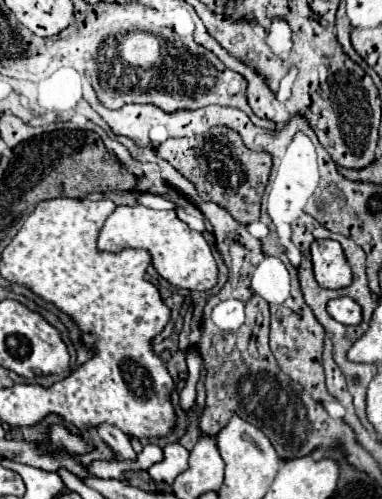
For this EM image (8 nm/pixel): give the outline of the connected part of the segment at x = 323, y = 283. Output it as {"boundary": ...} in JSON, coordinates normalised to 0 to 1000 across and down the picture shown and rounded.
{"boundary":[[[832,479],[812,495],[822,551],[838,575],[848,579],[895,579],[921,567],[916,527],[906,527],[906,511],[895,491],[869,479]]]}

